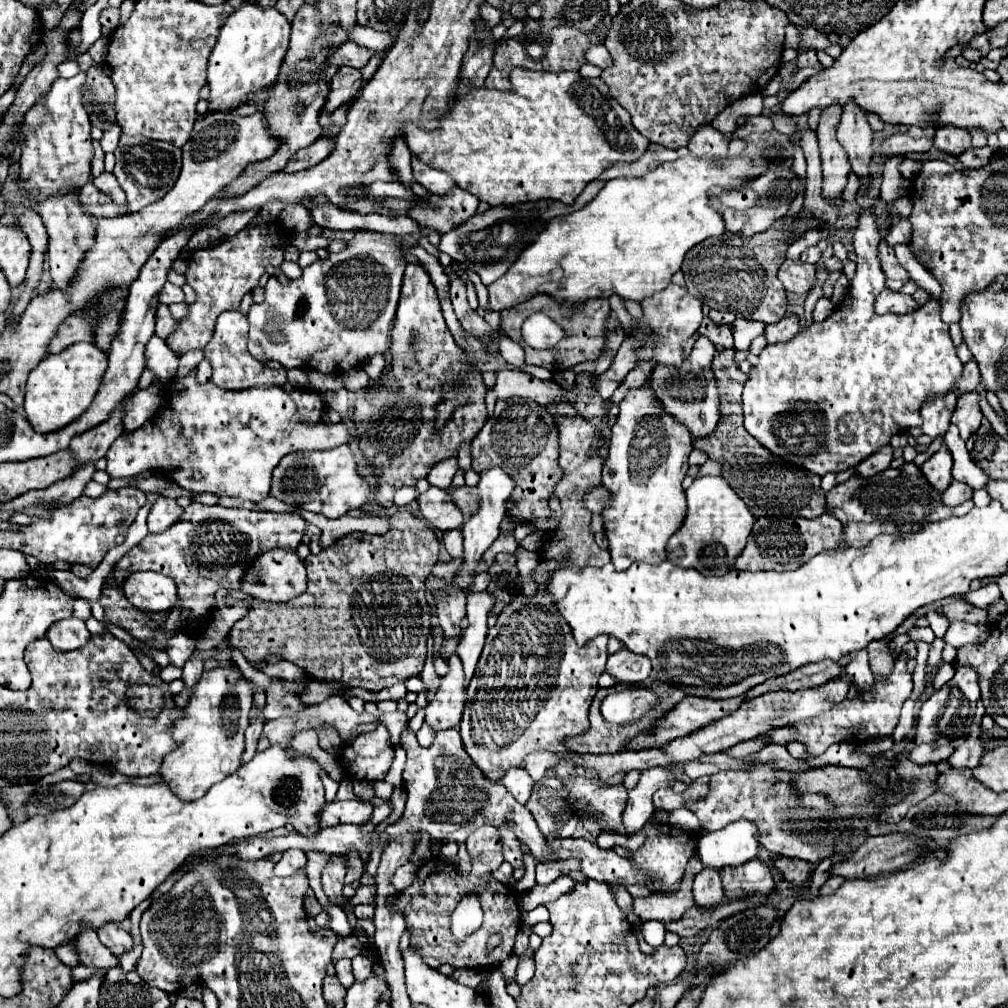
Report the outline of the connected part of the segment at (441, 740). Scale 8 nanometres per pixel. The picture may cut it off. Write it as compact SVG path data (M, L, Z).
M405 728L405 732L401 734L401 742L407 752L407 764L403 770L403 786L407 792L407 800L401 819L385 830L390 837L400 836L401 832L407 830L425 830L435 840L465 842L467 836L479 826L501 826L501 822L509 818L513 822L517 838L521 842L529 840L531 854L537 860L545 860L545 856L551 854L551 850L547 848L547 840L535 826L535 820L531 818L529 810L517 804L513 796L501 786L501 782L487 778L487 774L477 768L477 764L465 752L459 730L441 730L437 732L435 742L429 748L423 748L419 746L415 734Z

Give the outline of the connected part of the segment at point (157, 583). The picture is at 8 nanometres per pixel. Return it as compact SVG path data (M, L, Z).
M133 572L123 584L125 598L143 612L169 610L177 600L177 584L161 572Z

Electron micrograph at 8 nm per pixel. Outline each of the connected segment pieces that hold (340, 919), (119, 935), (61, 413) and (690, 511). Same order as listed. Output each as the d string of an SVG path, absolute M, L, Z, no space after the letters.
M329 906L329 908L325 908L325 910L331 914L331 924L329 924L329 928L331 928L333 932L337 932L339 938L347 938L347 936L353 934L353 928L349 926L347 916L345 916L345 912L343 912L339 906Z
M107 922L103 924L99 930L99 940L115 954L115 956L121 956L125 950L131 950L133 946L133 940L129 936L129 932L125 932L117 922Z
M77 342L59 354L49 354L41 360L27 378L25 414L33 430L53 432L77 420L93 404L105 372L105 352L91 342Z
M723 476L695 478L693 484L685 490L685 496L687 516L681 528L669 538L667 560L681 568L695 568L701 574L727 574L747 544L755 516Z

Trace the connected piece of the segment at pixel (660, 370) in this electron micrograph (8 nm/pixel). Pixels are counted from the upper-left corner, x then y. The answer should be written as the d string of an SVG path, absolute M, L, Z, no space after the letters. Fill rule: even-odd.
M699 336L689 358L677 366L677 368L665 368L657 366L649 380L655 390L655 396L661 400L663 408L669 410L675 418L679 418L681 424L689 426L693 438L705 438L705 434L711 434L717 428L717 422L721 418L719 414L719 394L717 394L717 384L715 376L711 370L711 360L715 354L715 346L707 336Z

